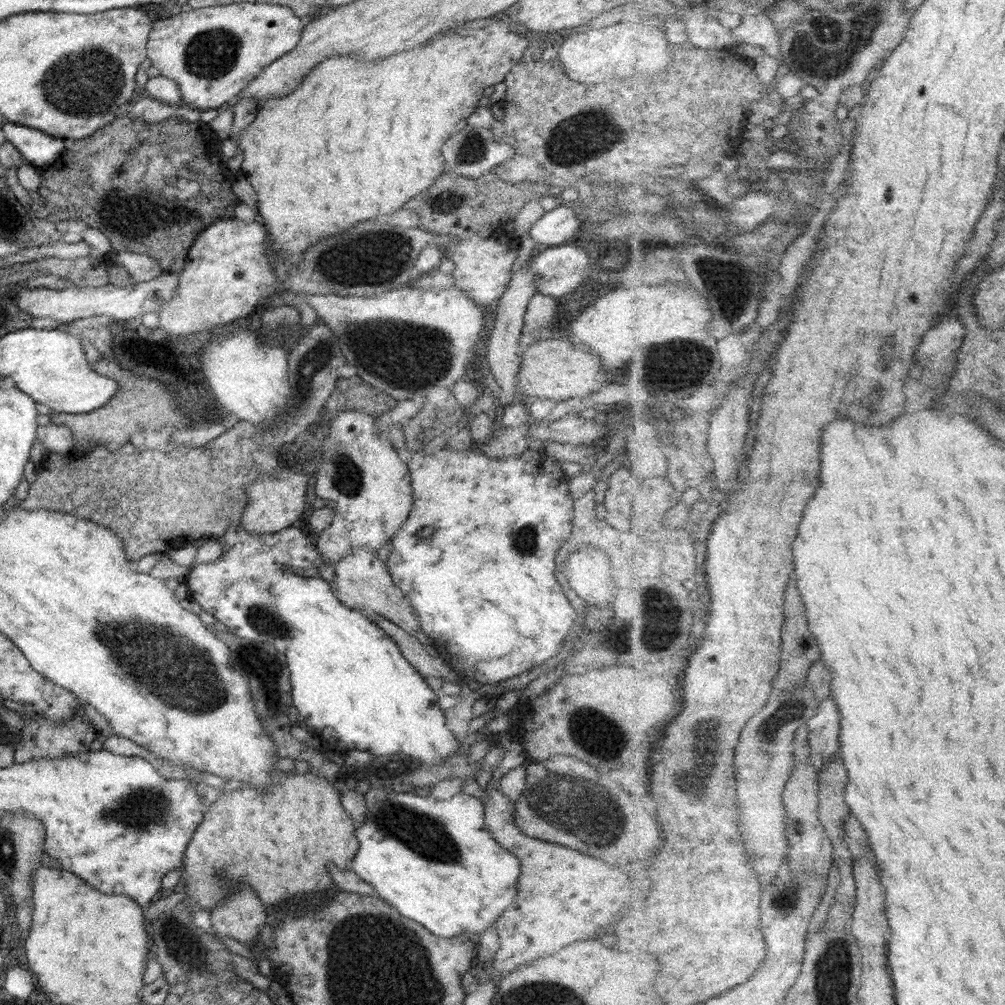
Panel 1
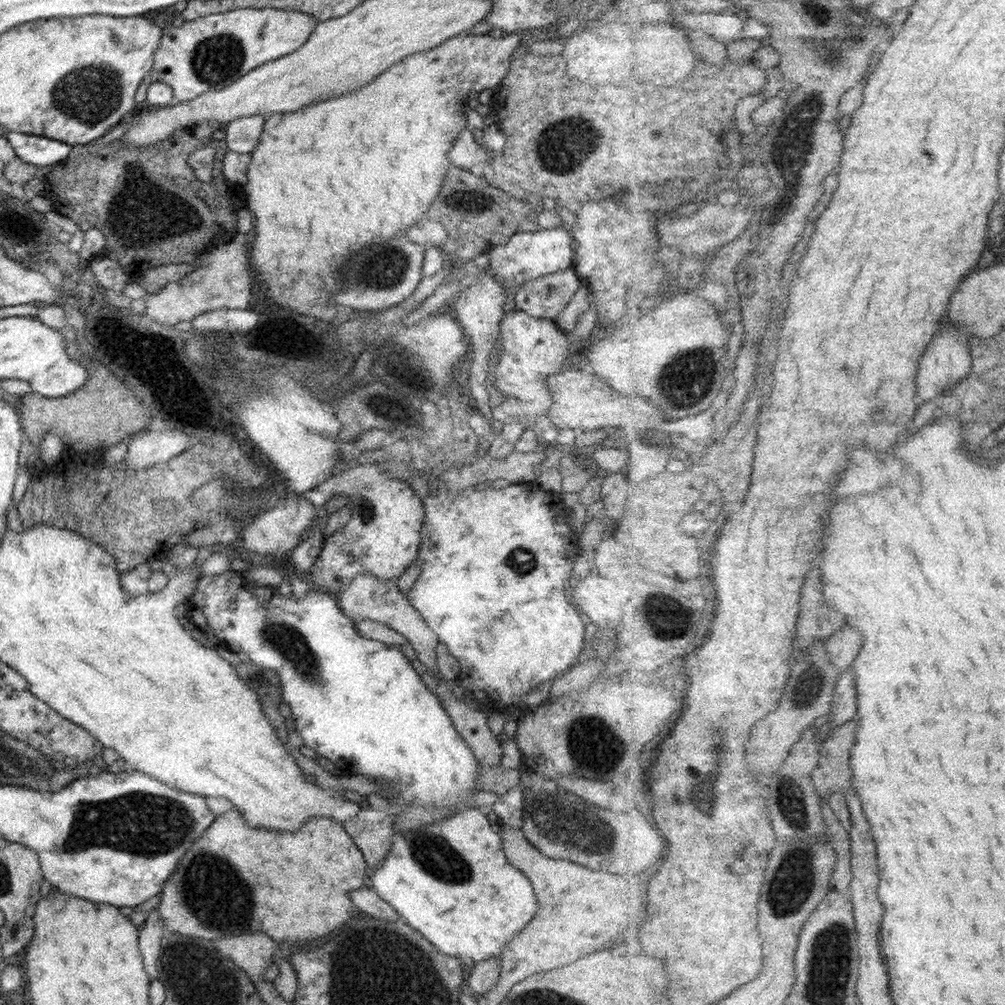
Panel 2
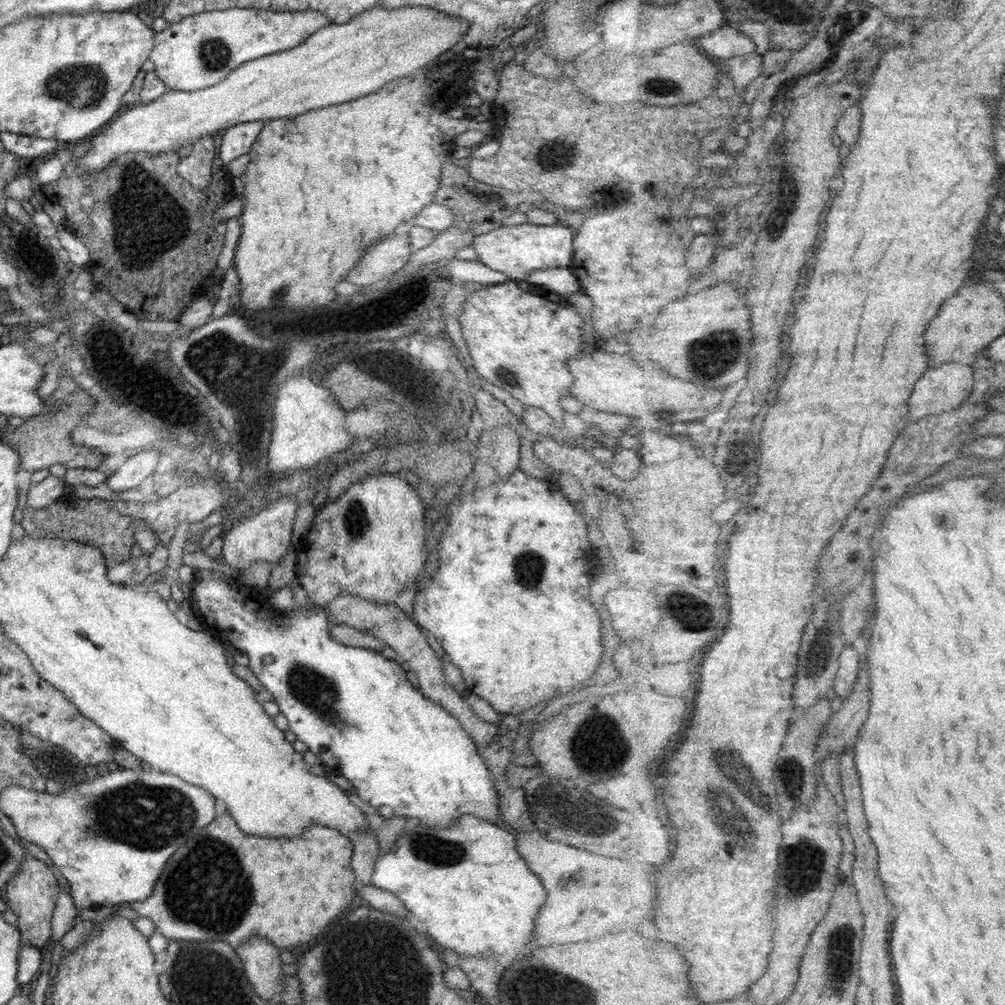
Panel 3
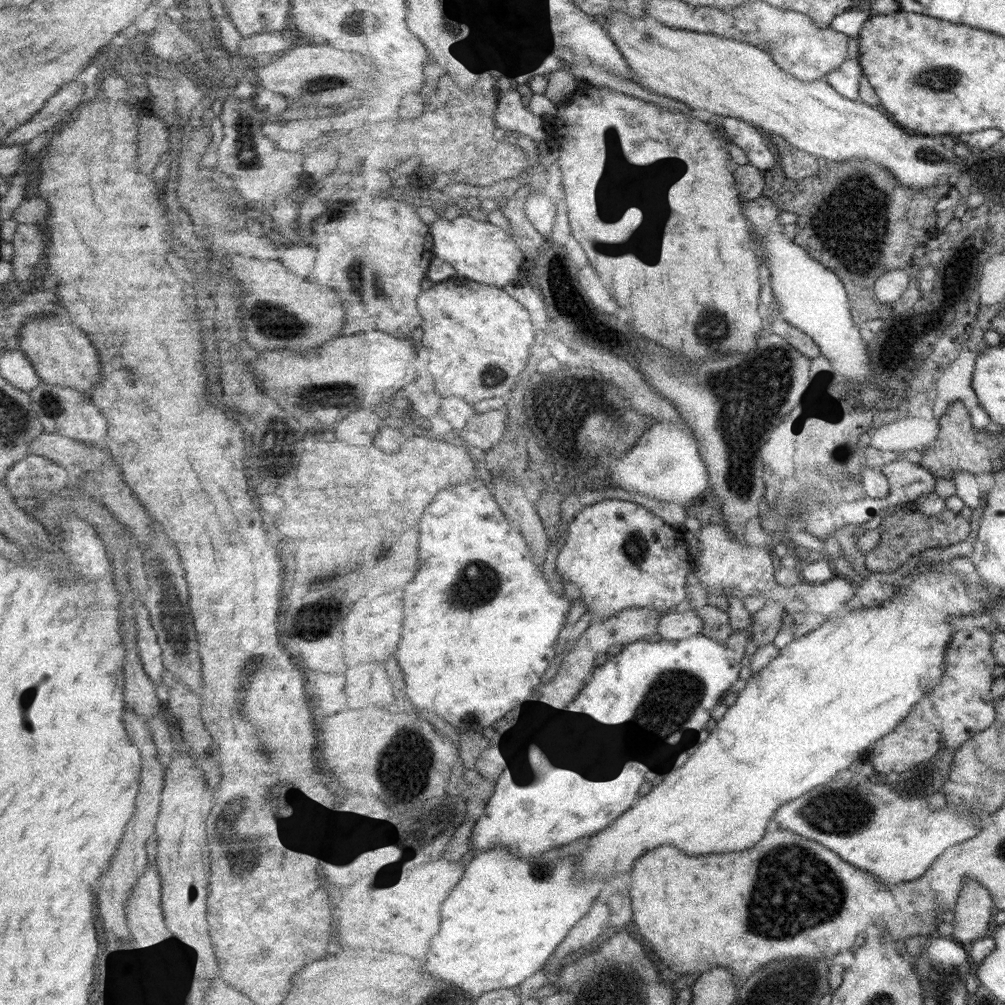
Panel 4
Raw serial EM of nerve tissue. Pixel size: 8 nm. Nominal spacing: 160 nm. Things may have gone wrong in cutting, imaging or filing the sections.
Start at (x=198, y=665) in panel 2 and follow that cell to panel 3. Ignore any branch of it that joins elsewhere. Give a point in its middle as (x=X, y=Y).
(x=119, y=655)

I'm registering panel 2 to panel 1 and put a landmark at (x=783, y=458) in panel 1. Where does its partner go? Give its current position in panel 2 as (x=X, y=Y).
(x=787, y=465)

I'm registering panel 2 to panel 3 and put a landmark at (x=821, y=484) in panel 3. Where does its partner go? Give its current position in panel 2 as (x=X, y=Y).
(x=822, y=489)

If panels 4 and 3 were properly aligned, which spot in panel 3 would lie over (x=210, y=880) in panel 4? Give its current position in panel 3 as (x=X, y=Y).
(x=789, y=875)

